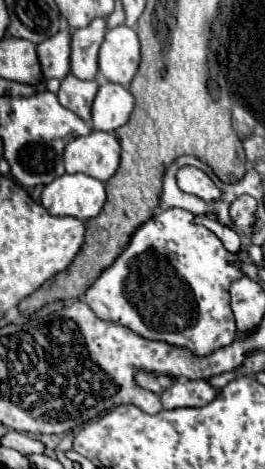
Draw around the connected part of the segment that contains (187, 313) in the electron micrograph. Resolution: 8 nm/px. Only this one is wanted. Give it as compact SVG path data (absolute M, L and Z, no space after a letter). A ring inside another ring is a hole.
M180 208L170 210L154 210L154 216L136 228L132 234L128 246L122 250L122 254L114 260L112 266L108 266L96 282L86 290L84 302L104 320L118 322L132 332L150 338L150 340L164 340L168 344L186 346L194 350L200 356L208 356L210 352L230 344L236 336L236 322L230 308L230 284L242 276L242 272L230 262L234 260L246 260L248 254L242 246L242 254L230 254L218 236L210 232L204 226L192 224L192 214L184 212ZM168 254L174 254L170 260Z

